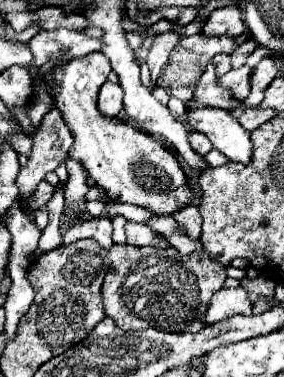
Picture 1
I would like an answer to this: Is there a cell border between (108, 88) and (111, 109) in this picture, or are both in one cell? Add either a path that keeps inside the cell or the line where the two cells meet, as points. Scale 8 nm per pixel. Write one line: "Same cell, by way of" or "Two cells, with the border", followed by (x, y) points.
Same cell, by way of (108, 99)

